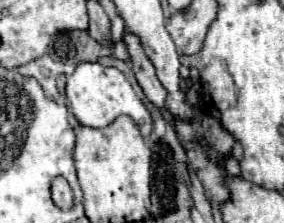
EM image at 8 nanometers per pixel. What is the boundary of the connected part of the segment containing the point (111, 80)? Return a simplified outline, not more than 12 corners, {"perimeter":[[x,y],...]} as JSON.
{"perimeter":[[80,63],[66,99],[82,125],[130,115],[144,139],[152,115],[124,73]]}

